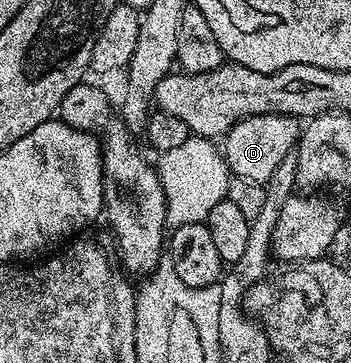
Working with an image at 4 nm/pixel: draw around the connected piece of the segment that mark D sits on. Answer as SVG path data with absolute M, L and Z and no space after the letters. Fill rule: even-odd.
M254 115L237 121L237 125L229 128L221 139L221 154L227 160L228 172L236 179L248 179L266 185L277 165L281 165L281 161L285 161L285 157L296 150L300 130L300 120L294 119L292 115Z

